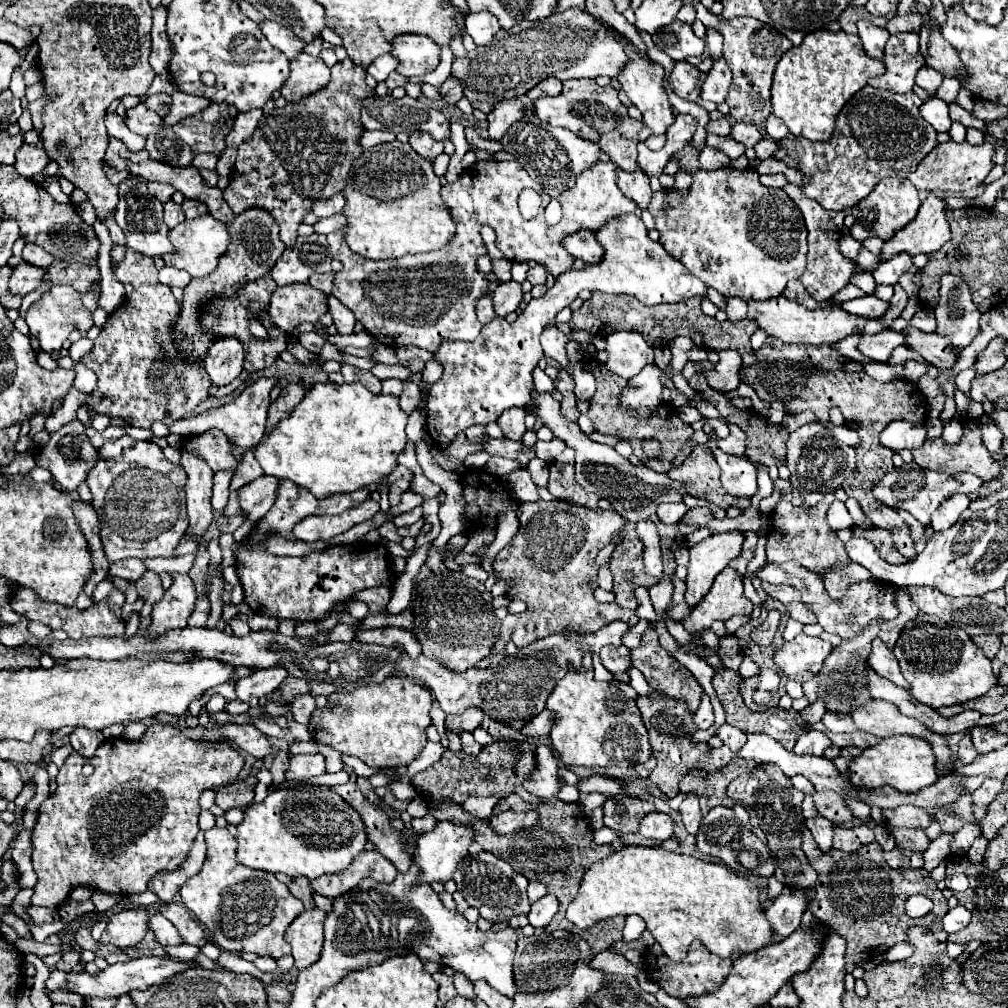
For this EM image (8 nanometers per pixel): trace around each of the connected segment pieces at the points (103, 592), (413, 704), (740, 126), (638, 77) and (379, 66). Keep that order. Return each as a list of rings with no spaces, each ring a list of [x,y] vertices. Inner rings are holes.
[[[109,580],[99,582],[99,584],[97,584],[97,588],[95,588],[95,592],[93,592],[93,602],[97,604],[97,602],[107,600],[107,596],[109,596],[109,592],[111,592],[113,588],[115,588],[115,584],[113,584],[113,582],[109,582]]]
[[[395,674],[381,684],[359,686],[345,694],[331,694],[327,706],[313,714],[311,726],[317,744],[357,756],[367,766],[397,768],[411,764],[427,744],[425,728],[431,724],[431,706],[433,698],[427,688]]]
[[[735,122],[735,124],[731,126],[729,138],[733,138],[735,142],[741,142],[741,144],[745,144],[747,148],[753,148],[753,146],[755,146],[755,144],[761,140],[761,134],[759,134],[759,130],[757,130],[753,124]]]
[[[631,46],[625,48],[625,54],[629,58],[629,62],[623,66],[623,70],[615,76],[619,80],[619,84],[623,86],[621,90],[627,94],[627,98],[633,102],[633,106],[639,108],[639,112],[643,114],[643,126],[651,128],[653,134],[665,134],[667,128],[671,126],[671,120],[675,118],[671,114],[671,104],[667,100],[667,94],[663,90],[663,68],[653,64],[649,58],[639,56]]]
[[[387,54],[387,56],[379,56],[373,64],[369,64],[369,66],[367,66],[367,74],[371,74],[377,82],[383,82],[383,80],[387,80],[387,76],[389,76],[395,68],[397,68],[395,58],[393,58],[391,54]]]

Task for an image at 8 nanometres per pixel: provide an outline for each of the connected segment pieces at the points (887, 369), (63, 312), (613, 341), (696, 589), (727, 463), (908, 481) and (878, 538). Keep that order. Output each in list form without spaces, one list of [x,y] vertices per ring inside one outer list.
[[[869,362],[869,364],[863,364],[863,370],[871,378],[875,378],[879,382],[891,382],[891,380],[903,376],[903,366],[891,366],[891,364],[875,364],[875,362]]]
[[[53,286],[47,290],[37,302],[33,302],[25,316],[29,324],[31,336],[35,336],[41,344],[43,352],[59,352],[63,342],[69,338],[69,334],[77,328],[81,332],[87,332],[93,328],[93,314],[81,304],[81,294],[73,290],[71,286]]]
[[[613,332],[607,338],[607,370],[629,380],[653,362],[653,348],[639,332]]]
[[[715,532],[713,536],[691,546],[689,574],[687,574],[687,592],[685,600],[689,606],[695,606],[711,588],[715,576],[741,554],[745,532]]]
[[[719,448],[713,450],[717,464],[721,466],[721,484],[733,496],[751,498],[757,494],[757,468],[743,456],[727,454]]]
[[[903,464],[903,468],[893,470],[885,474],[885,478],[873,488],[873,496],[883,500],[891,508],[901,508],[911,512],[919,522],[929,524],[931,514],[937,510],[937,506],[943,500],[949,500],[953,494],[969,494],[975,492],[983,482],[975,474],[961,472],[955,476],[943,476],[939,472],[927,472],[925,468],[919,468],[917,464]]]
[[[853,526],[853,536],[863,536],[867,538],[875,550],[879,553],[880,557],[891,564],[904,564],[907,562],[906,558],[903,558],[893,542],[891,542],[891,532],[889,530],[876,529],[876,530],[861,530],[859,526]]]

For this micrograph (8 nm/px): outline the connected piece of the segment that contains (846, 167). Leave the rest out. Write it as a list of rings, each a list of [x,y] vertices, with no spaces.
[[[865,86],[859,90],[839,112],[837,126],[833,136],[827,142],[811,142],[811,140],[799,140],[791,134],[787,134],[783,140],[779,140],[779,148],[773,154],[773,158],[785,162],[787,166],[799,170],[803,174],[803,192],[817,200],[827,210],[843,210],[849,206],[855,206],[859,200],[863,200],[879,180],[887,178],[887,170],[895,172],[913,172],[917,164],[937,146],[937,132],[919,116],[921,98],[915,92],[907,94],[895,94],[887,90],[877,90],[871,86]]]

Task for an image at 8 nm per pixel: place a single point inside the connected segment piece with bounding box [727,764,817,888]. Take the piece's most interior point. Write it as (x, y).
(778, 805)

